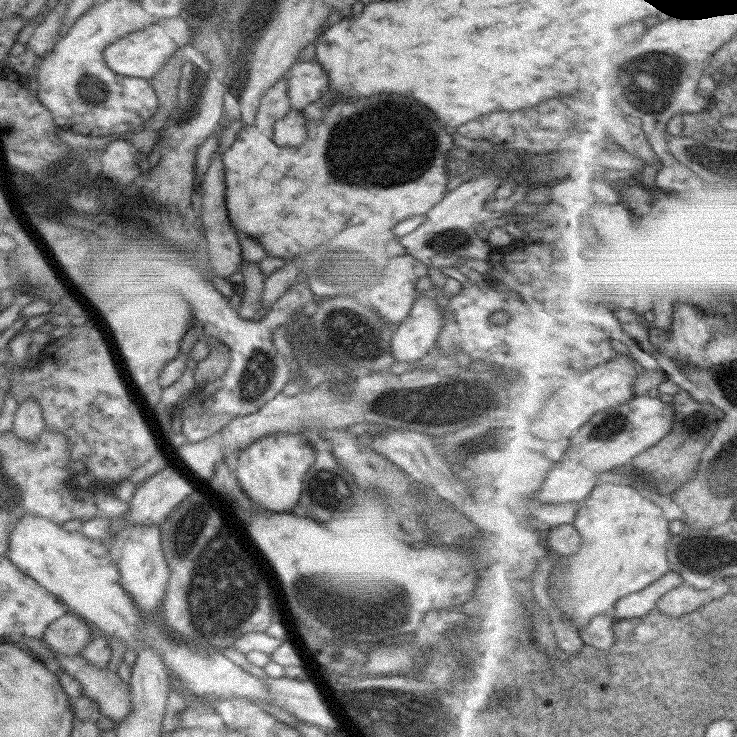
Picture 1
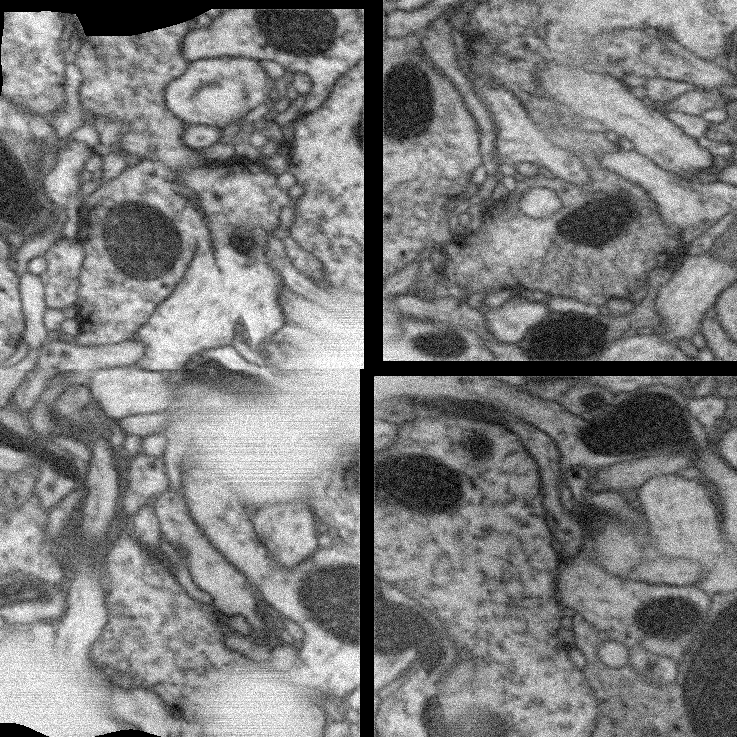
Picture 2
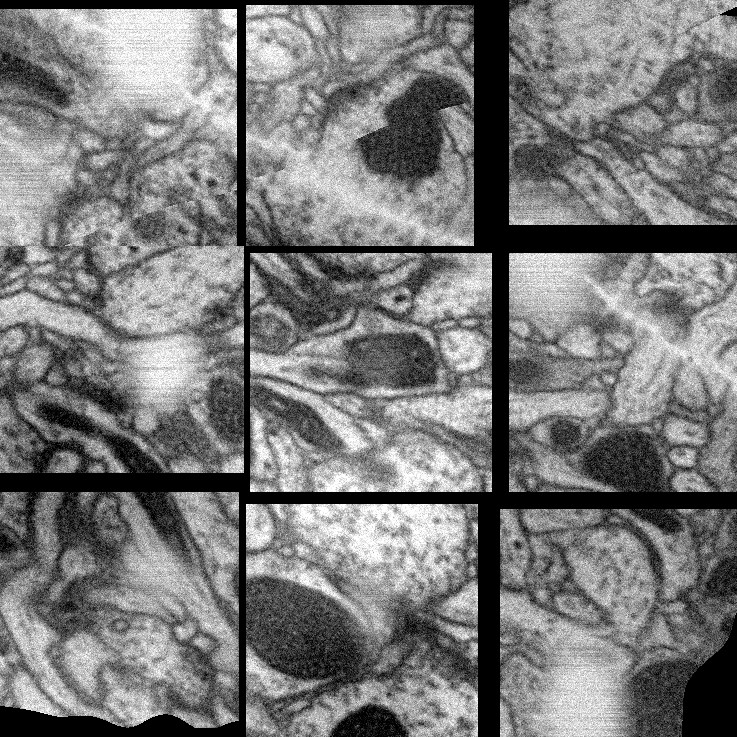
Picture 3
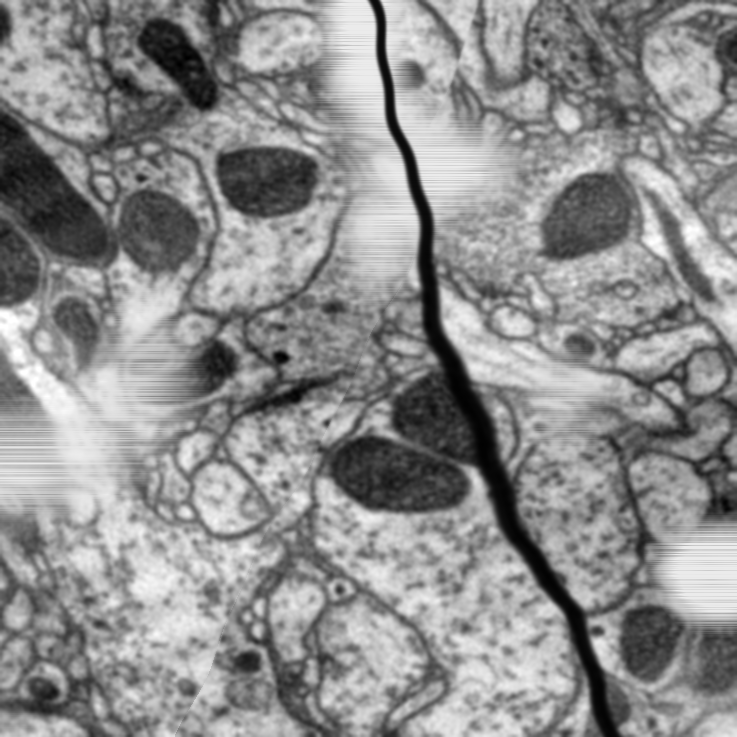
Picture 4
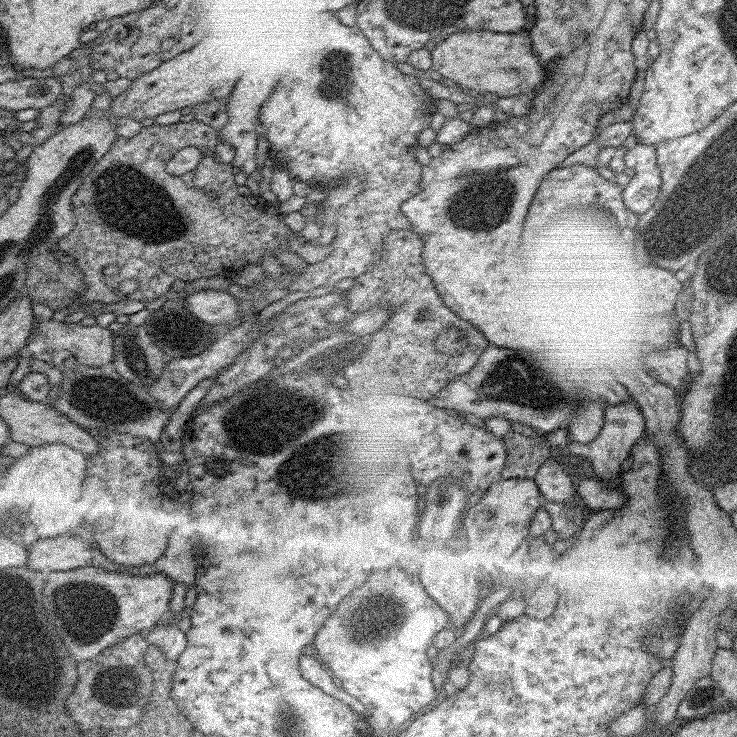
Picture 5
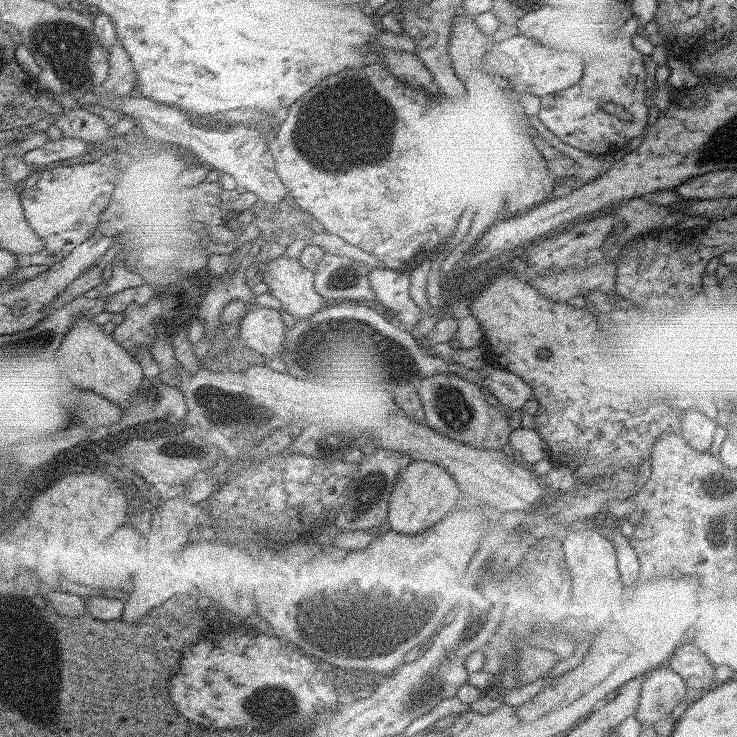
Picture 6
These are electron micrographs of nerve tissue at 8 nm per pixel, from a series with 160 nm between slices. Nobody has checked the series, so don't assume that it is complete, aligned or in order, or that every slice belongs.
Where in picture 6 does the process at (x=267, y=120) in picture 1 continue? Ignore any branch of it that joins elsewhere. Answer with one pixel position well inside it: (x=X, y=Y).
(x=431, y=28)

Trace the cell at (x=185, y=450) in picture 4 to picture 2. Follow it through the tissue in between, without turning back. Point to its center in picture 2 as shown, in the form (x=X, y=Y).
(x=146, y=477)

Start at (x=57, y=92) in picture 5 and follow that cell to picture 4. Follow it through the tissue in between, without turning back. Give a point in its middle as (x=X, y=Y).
(x=734, y=121)

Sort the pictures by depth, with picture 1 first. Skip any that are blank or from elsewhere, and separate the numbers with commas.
1, 6, 3, 2, 5, 4

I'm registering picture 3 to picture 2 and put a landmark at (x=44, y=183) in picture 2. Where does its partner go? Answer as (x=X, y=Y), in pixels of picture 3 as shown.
(x=91, y=138)

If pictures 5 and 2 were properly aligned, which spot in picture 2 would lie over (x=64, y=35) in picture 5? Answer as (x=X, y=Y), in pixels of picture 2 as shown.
(x=684, y=42)

